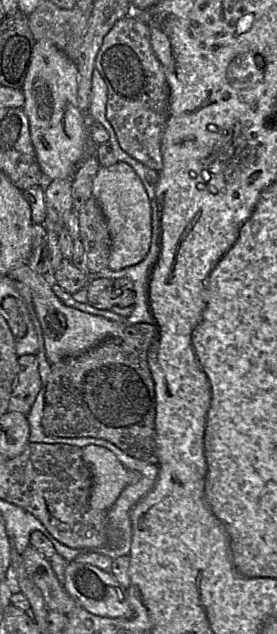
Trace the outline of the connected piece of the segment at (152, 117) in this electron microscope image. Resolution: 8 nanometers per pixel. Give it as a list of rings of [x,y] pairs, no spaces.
[[[134,17],[116,21],[103,39],[96,56],[95,70],[107,85],[106,118],[116,133],[120,147],[138,162],[160,173],[163,168],[161,141],[170,114],[170,88],[163,67],[152,49],[148,24]]]

